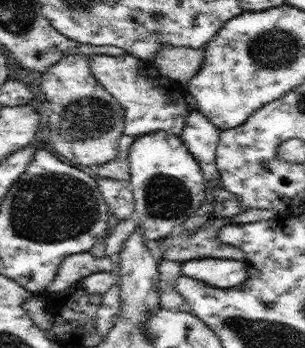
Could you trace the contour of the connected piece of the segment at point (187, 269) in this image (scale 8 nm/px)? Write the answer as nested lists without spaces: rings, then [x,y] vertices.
[[[193,259],[181,263],[182,274],[217,288],[238,287],[248,277],[247,260]]]

